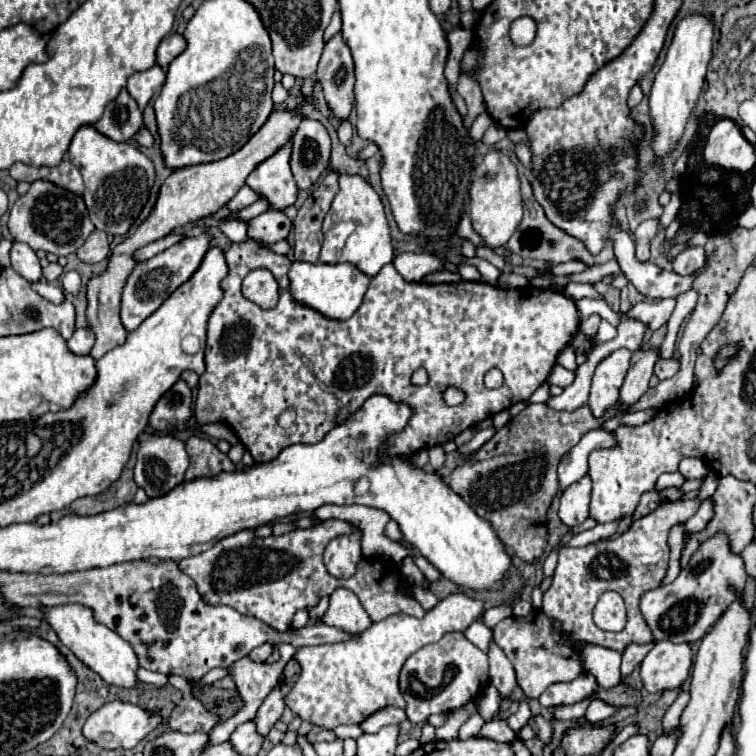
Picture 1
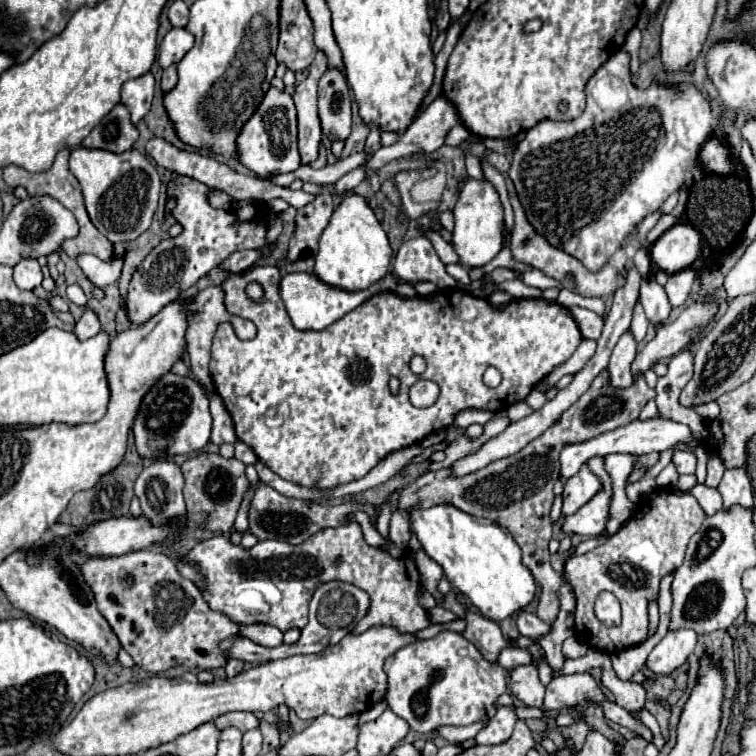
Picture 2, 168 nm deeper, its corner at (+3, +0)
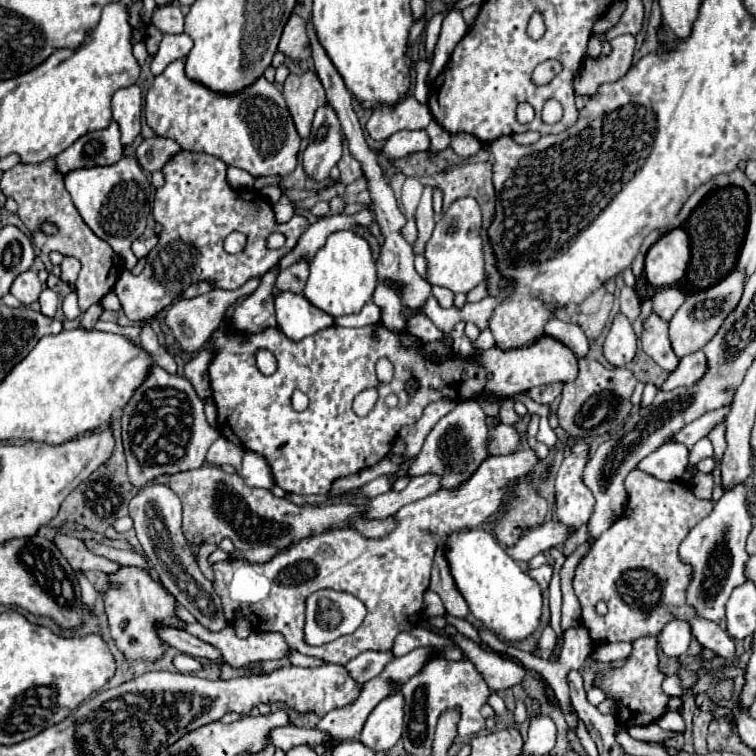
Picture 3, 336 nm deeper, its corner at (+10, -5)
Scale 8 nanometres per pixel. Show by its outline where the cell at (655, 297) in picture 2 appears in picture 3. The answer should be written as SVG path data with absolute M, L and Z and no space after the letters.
M651 312L649 318L643 322L641 346L665 372L675 370L679 360L673 354L669 338L667 338L667 322L663 318L659 318L659 314L655 314L655 312Z

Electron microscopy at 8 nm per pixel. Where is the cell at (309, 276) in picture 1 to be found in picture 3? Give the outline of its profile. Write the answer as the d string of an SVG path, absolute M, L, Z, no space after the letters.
M281 292L275 298L275 312L277 312L277 326L285 332L291 340L303 340L327 326L333 326L335 318L319 308L313 308L303 294Z

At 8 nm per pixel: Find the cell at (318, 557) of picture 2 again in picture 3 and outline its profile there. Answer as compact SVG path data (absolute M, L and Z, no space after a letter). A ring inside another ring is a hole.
M517 450L515 454L509 456L493 456L473 472L457 492L441 492L437 490L435 494L411 502L405 508L401 508L395 518L397 518L397 528L387 534L385 538L379 540L367 540L355 530L331 530L319 536L311 536L307 540L301 540L299 544L293 544L285 552L277 552L273 560L265 564L249 564L249 560L221 560L211 564L213 574L215 574L215 592L221 598L225 620L229 624L235 622L235 614L241 612L249 622L253 624L253 630L259 632L279 632L285 636L287 644L295 650L299 650L305 656L315 656L321 658L323 662L333 662L333 664L347 664L355 656L359 656L365 650L381 650L387 652L393 648L393 642L399 632L413 630L417 626L417 620L421 618L421 606L423 606L423 594L429 588L429 574L431 574L431 564L435 550L439 546L439 540L455 530L467 530L467 528L477 528L481 526L501 504L501 498L505 494L505 484L521 474L527 474L533 466L537 464L537 456L533 450ZM321 588L333 588L341 592L349 592L357 596L365 606L367 606L367 616L363 624L347 636L341 636L322 646L309 646L303 640L303 620L305 620L305 598Z

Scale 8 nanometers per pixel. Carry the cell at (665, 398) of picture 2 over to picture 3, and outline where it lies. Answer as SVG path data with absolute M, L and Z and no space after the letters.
M693 352L689 356L683 356L681 364L677 364L677 368L669 372L665 382L661 384L661 390L669 392L679 386L691 386L703 376L703 372L705 372L705 354L703 352Z

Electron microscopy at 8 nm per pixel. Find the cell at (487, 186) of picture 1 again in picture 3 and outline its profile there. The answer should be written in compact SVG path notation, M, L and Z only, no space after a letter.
M465 196L461 200L455 200L449 210L443 214L441 222L435 224L435 232L431 240L425 246L425 258L429 262L429 284L445 286L453 290L455 294L459 292L469 292L473 290L481 280L485 272L485 258L483 258L483 238L481 238L481 208L477 200L471 196Z

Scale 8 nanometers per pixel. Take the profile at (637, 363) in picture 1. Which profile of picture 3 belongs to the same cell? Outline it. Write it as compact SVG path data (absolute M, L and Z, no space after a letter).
M735 270L719 284L687 296L683 306L675 312L675 316L669 322L669 340L673 344L673 352L677 352L677 356L681 358L681 356L701 350L715 336L715 332L719 330L727 314L737 306L741 294L743 294L743 274Z

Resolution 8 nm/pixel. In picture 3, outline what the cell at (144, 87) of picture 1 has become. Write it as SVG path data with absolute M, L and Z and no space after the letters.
M137 84L129 88L121 88L113 94L113 120L121 128L121 144L127 146L135 140L135 136L141 130L141 110L143 110L143 98L141 88Z

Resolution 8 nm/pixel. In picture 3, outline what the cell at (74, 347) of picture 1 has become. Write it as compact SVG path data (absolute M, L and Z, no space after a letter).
M93 304L87 312L83 312L81 314L81 328L83 330L93 330L95 328L95 322L99 320L99 316L101 316L101 312L103 312L103 308L99 306L99 304Z

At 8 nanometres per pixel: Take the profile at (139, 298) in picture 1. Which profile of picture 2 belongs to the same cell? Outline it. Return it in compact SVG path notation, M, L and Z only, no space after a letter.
M178 175L168 183L168 197L172 199L176 197L176 203L172 207L172 217L178 219L178 223L182 225L182 233L174 239L160 241L134 271L128 289L128 313L132 325L144 325L164 305L176 301L180 293L196 285L200 277L208 275L216 265L220 265L230 253L238 251L238 239L240 239L240 249L256 249L264 257L274 251L276 243L268 243L266 239L268 211L262 203L258 203L256 219L238 221L238 215L234 211L214 209L210 205L208 201L210 191L212 189L208 189L204 183L186 175Z

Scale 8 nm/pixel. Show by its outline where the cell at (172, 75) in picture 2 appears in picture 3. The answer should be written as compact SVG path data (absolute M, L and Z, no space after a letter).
M185 58L171 62L159 76L155 76L145 96L145 118L157 136L175 140L183 150L195 154L211 154L229 166L247 170L251 176L287 176L297 168L299 156L299 134L293 126L293 118L285 106L283 94L265 78L245 88L235 96L219 96L201 84L189 80L183 72Z

